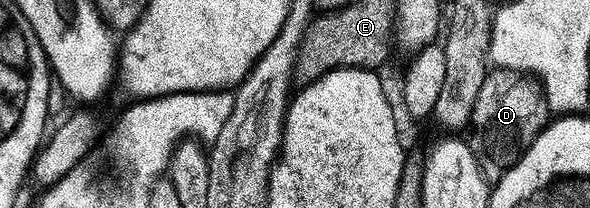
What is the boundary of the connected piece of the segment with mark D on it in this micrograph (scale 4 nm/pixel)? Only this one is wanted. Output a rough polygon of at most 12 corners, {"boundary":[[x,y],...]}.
{"boundary":[[486,73],[465,141],[488,183],[550,118],[538,81]]}

